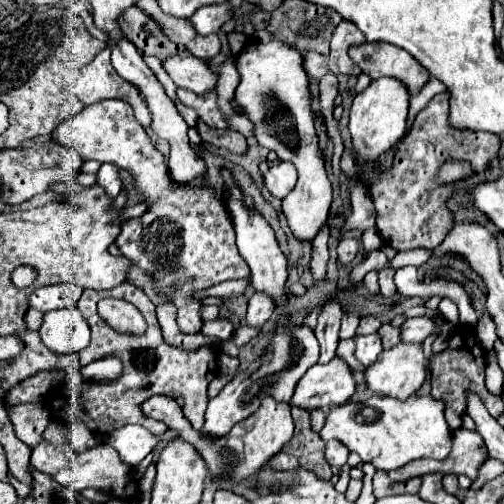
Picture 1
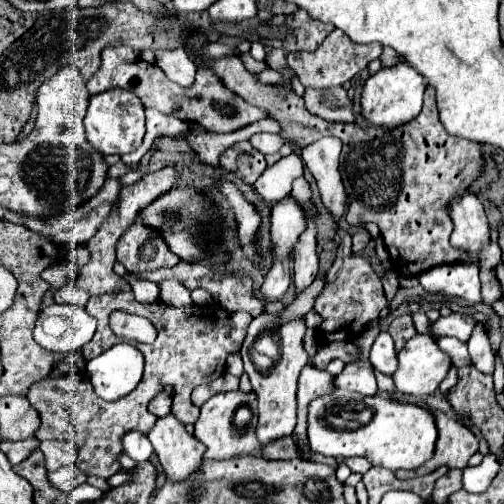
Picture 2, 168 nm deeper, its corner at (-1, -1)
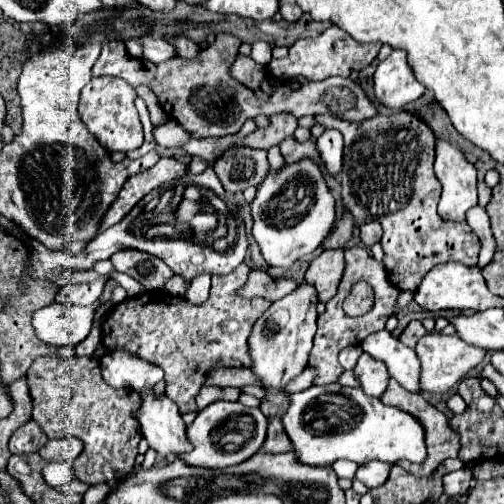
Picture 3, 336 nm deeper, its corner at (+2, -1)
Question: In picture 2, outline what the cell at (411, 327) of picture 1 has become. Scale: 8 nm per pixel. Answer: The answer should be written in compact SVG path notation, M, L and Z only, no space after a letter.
M450 314L448 318L438 318L432 322L432 334L434 336L456 336L462 342L468 342L472 336L472 330L476 328L478 320L470 314Z

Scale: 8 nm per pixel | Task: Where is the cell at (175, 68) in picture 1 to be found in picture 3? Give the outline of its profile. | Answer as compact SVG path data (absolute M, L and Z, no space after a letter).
M143 36L141 38L141 48L143 56L151 62L167 62L177 56L177 50L173 44L169 44L163 38L153 38L153 36Z

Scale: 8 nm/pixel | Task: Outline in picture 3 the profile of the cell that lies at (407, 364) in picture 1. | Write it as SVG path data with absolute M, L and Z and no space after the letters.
M425 334L417 346L415 346L417 358L421 362L421 376L419 386L423 392L447 392L453 384L457 384L461 378L467 376L469 370L473 370L485 356L485 350L465 344L461 338L453 336L441 336L441 334Z

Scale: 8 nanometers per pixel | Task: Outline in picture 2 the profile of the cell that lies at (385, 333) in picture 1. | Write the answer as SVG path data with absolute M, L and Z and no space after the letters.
M406 314L406 316L398 316L392 320L390 328L388 328L390 336L394 338L394 344L396 344L396 350L402 350L404 344L416 336L416 328L414 328L414 322L412 322L412 316Z

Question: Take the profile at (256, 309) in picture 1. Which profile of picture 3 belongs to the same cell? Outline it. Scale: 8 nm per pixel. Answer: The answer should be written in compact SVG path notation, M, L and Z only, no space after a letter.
M301 160L297 164L285 166L281 172L269 174L257 188L257 196L251 202L251 214L253 214L253 236L261 246L263 258L271 268L287 270L291 264L307 254L311 254L321 242L327 238L333 222L335 222L335 198L329 194L329 188L325 186L321 166L311 160Z

